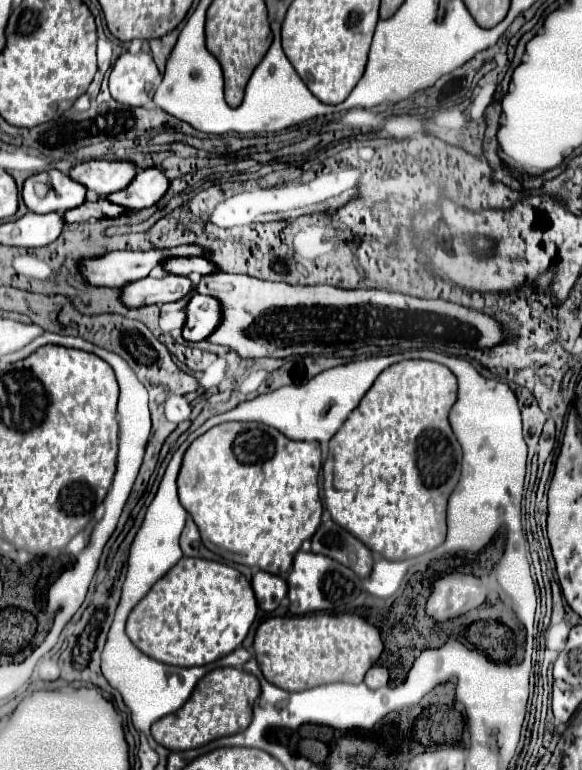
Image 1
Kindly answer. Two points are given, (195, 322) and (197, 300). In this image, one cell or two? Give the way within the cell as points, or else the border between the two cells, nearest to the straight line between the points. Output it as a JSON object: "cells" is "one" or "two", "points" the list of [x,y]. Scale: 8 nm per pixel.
{"cells":"one","points":[[192,316]]}

